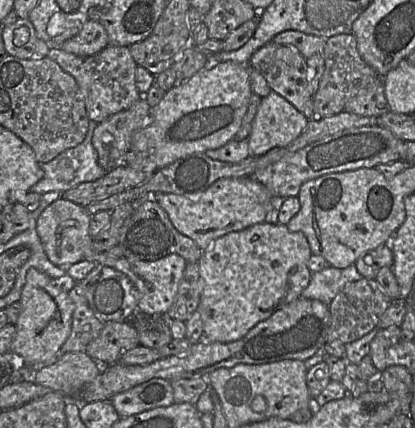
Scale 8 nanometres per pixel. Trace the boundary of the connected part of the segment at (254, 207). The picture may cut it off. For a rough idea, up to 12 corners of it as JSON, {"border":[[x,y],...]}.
{"border":[[218,179],[195,198],[156,193],[176,230],[205,251],[265,222],[271,192]]}

